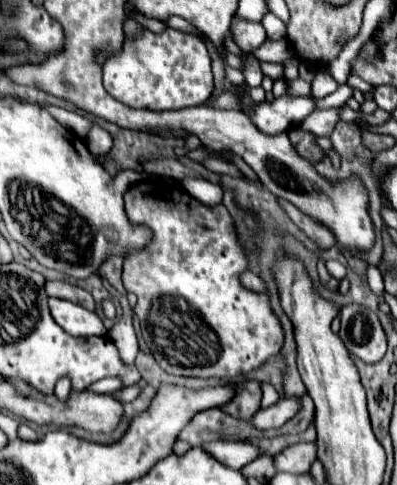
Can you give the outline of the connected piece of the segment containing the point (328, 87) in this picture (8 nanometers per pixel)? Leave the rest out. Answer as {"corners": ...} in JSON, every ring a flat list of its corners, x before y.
{"corners":[[319,71,319,73,315,75,313,83,311,83,311,95,313,95,315,99,321,99,321,97,331,95,337,87,339,87,339,85,335,85,335,81,333,81,333,77,329,77,329,73]]}

